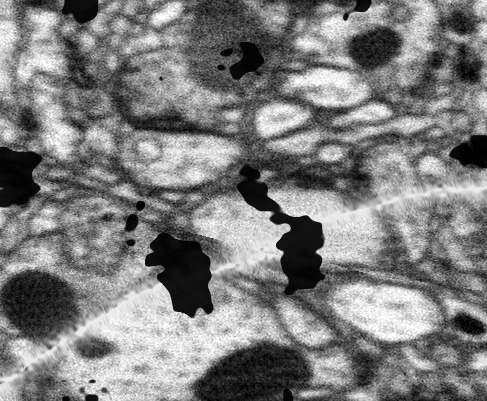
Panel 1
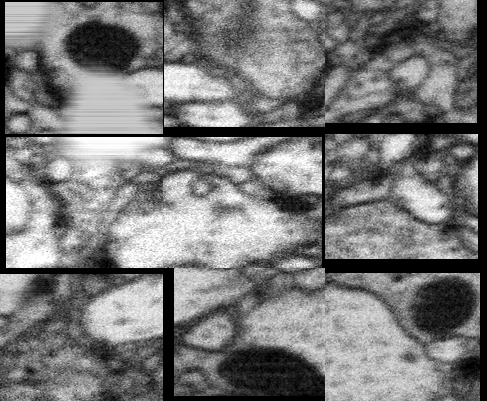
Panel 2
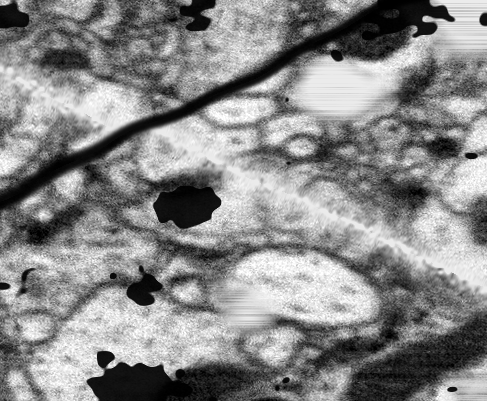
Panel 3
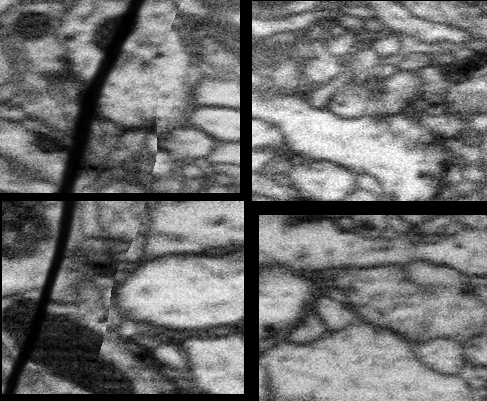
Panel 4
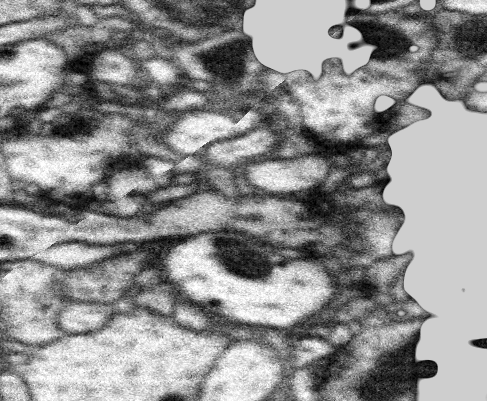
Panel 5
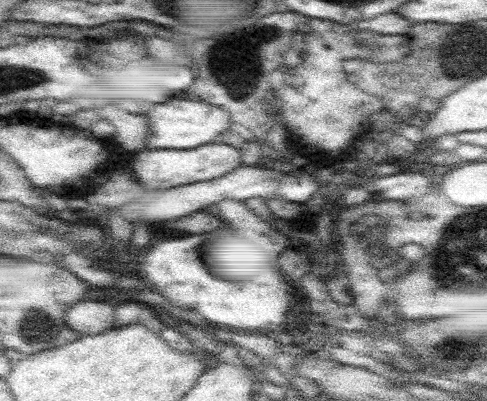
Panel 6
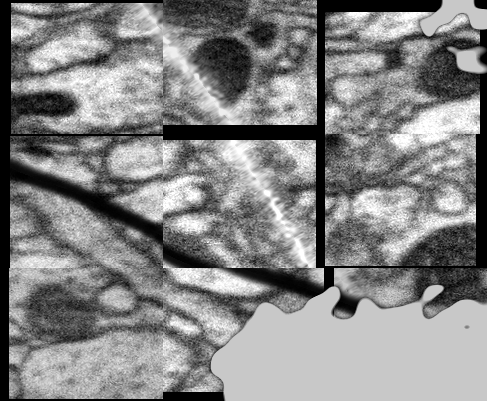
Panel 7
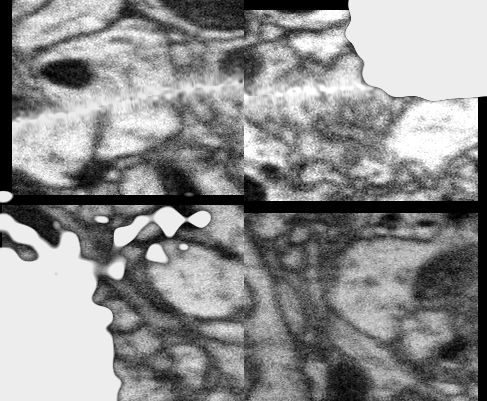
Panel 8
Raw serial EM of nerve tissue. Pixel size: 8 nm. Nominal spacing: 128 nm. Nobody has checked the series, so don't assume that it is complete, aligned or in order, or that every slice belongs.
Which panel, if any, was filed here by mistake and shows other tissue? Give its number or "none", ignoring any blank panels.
none

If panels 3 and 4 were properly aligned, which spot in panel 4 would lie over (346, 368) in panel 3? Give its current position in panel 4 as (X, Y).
(133, 372)

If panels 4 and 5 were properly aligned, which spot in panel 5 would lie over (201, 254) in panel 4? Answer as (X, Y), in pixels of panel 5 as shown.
(277, 251)

